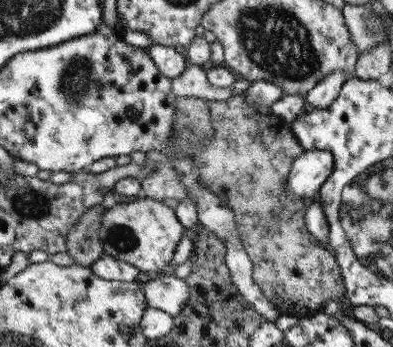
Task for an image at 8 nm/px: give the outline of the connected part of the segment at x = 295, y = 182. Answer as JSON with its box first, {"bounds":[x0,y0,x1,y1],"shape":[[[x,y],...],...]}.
{"bounds":[286,149,334,199],"shape":[[[321,149],[304,150],[293,161],[286,179],[286,192],[298,198],[312,199],[320,191],[334,169],[332,152]]]}

